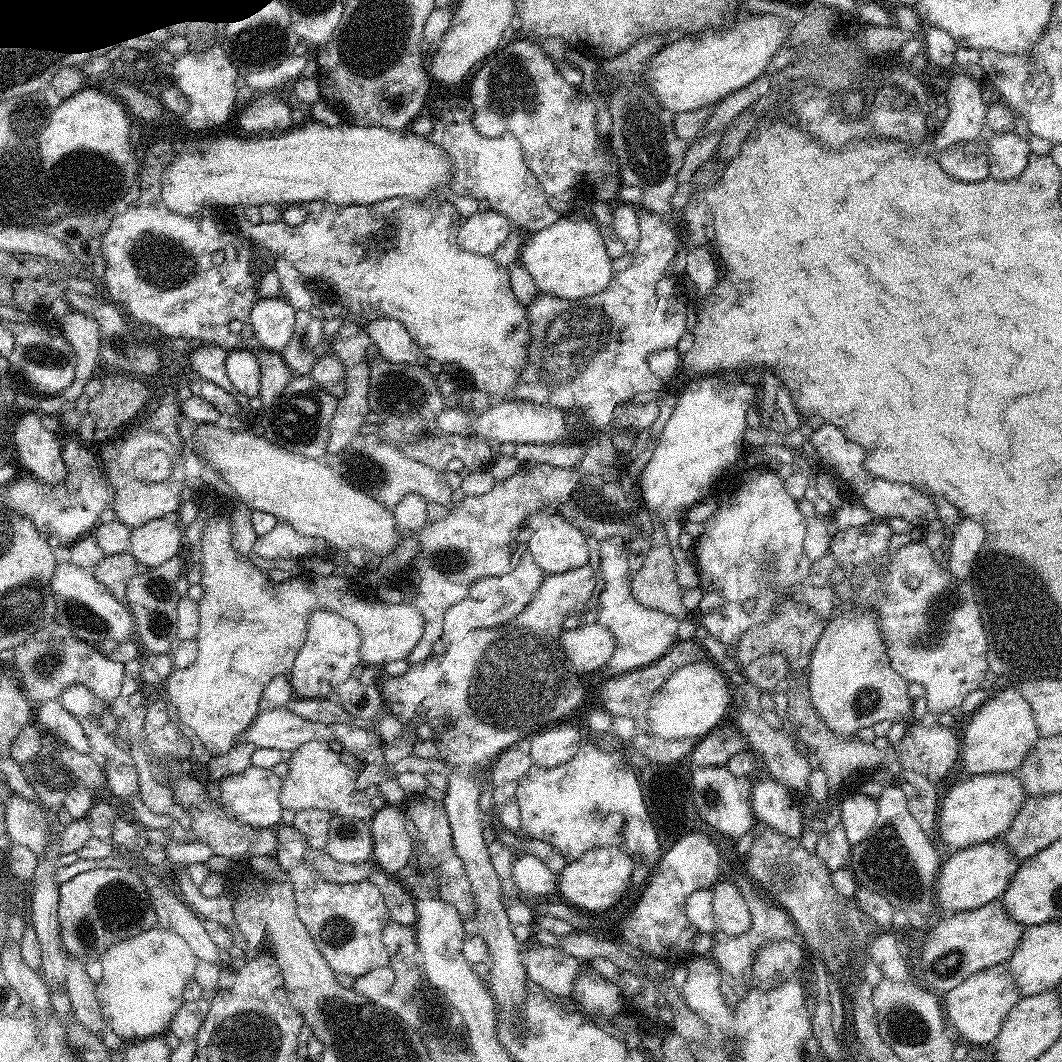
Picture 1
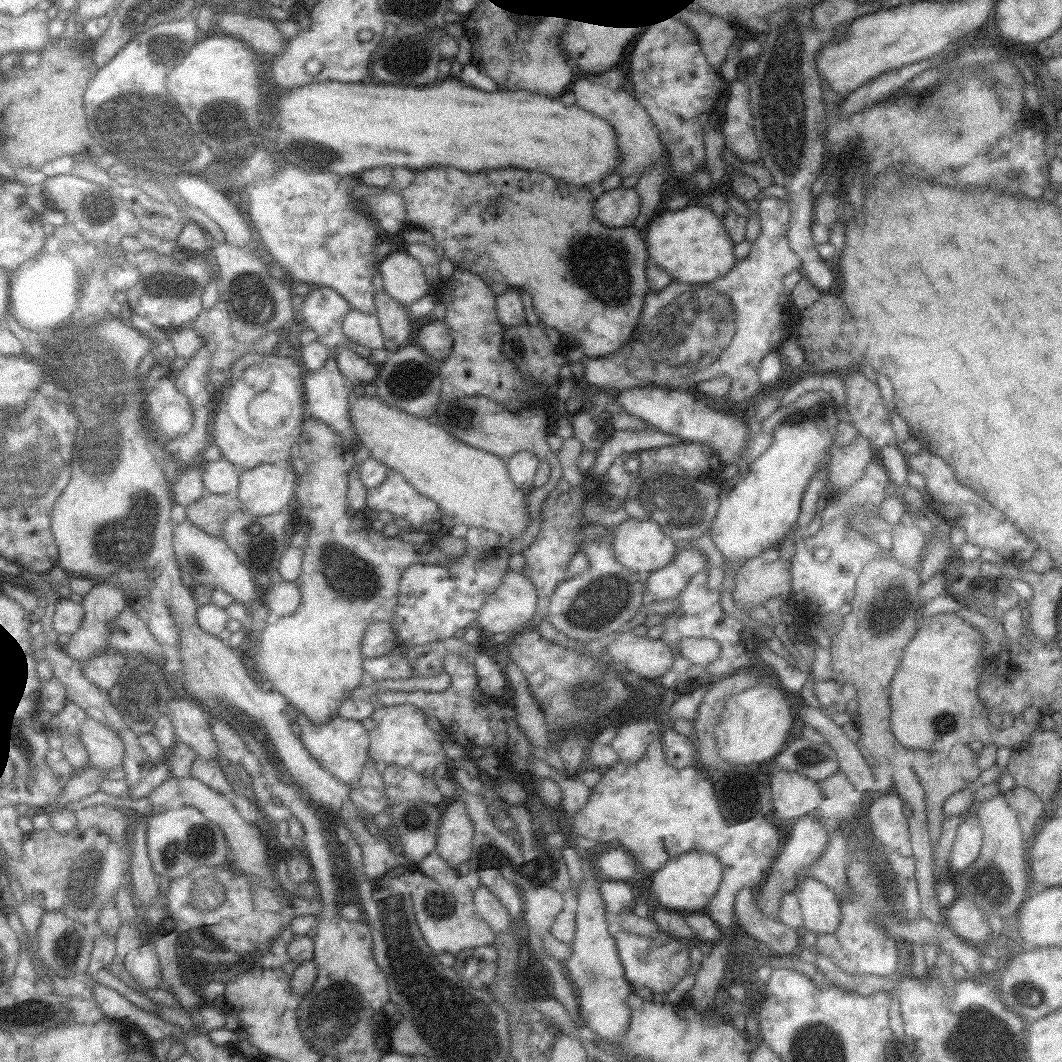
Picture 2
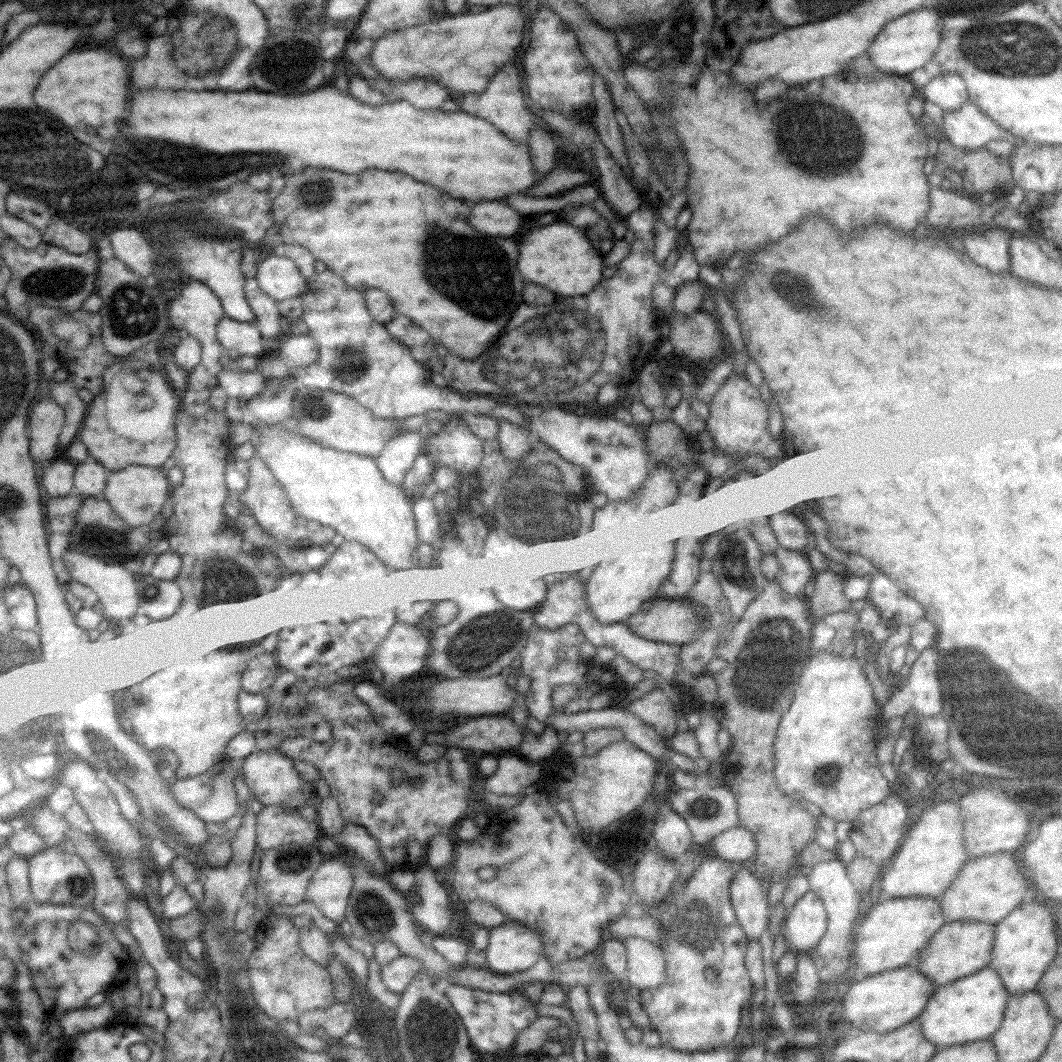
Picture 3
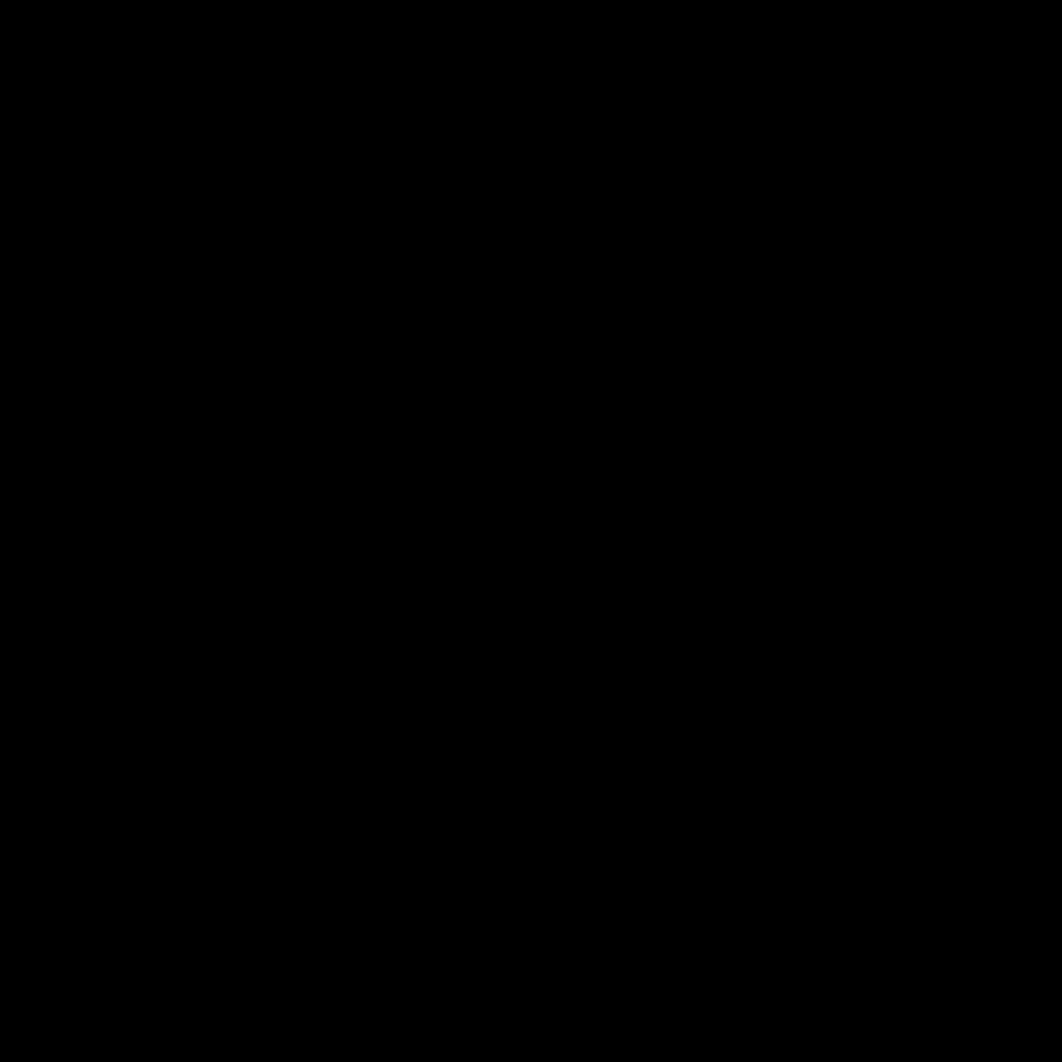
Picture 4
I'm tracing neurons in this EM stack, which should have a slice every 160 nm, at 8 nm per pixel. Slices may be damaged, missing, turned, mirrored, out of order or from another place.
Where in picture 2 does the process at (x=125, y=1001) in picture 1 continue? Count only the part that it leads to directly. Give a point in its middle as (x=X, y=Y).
(x=243, y=927)

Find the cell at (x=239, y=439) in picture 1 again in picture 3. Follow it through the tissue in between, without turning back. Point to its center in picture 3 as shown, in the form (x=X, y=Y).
(x=346, y=492)

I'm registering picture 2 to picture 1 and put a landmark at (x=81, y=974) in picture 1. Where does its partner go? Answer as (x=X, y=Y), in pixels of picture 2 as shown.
(x=155, y=913)

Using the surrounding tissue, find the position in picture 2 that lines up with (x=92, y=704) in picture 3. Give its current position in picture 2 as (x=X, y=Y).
(x=211, y=658)

